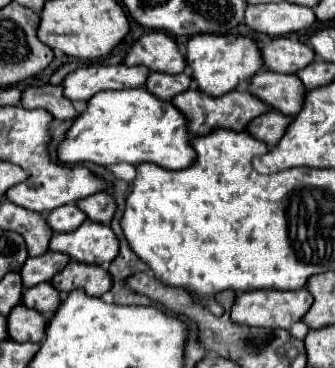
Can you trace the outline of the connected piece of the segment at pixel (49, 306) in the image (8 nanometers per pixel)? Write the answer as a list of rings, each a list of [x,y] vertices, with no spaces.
[[[38,284],[34,288],[24,290],[24,300],[22,300],[22,304],[38,310],[44,316],[52,316],[58,310],[60,302],[62,302],[60,292],[54,290],[52,284]]]

